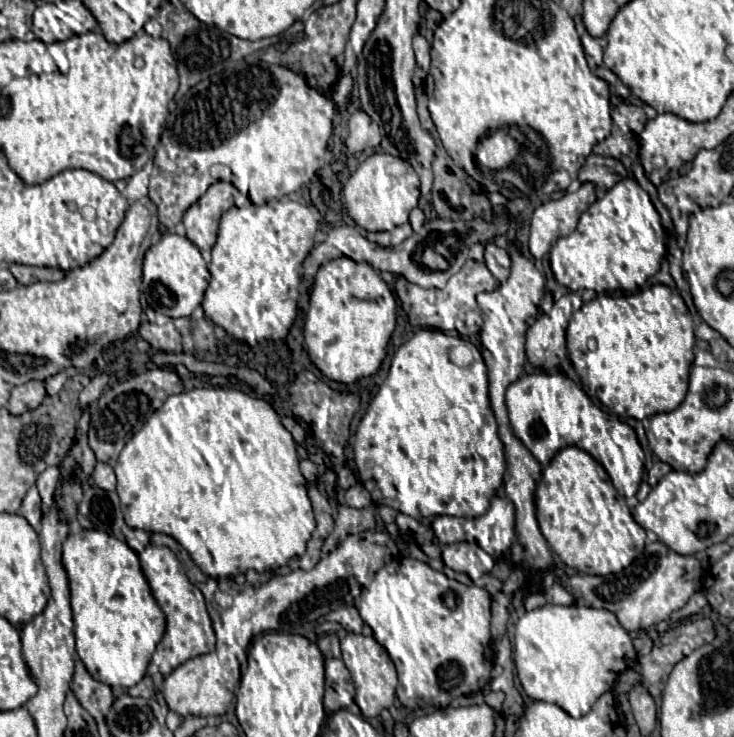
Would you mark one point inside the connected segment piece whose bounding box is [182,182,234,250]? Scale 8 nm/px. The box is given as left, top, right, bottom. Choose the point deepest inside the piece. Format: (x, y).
(201, 221)

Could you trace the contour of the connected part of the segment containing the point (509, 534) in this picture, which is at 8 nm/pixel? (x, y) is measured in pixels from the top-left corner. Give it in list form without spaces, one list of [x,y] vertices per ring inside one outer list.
[[[494,496],[490,500],[490,510],[484,516],[474,518],[468,538],[476,540],[494,560],[502,558],[502,554],[516,542],[514,504],[508,498]]]

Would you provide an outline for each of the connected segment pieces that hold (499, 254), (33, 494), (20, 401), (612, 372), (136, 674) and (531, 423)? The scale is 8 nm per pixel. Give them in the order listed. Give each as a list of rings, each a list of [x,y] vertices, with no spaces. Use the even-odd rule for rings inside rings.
[[[488,242],[484,246],[484,262],[496,280],[500,280],[500,282],[506,280],[506,274],[510,270],[510,256],[506,250]]]
[[[32,486],[28,490],[28,494],[22,500],[22,508],[20,514],[30,522],[32,528],[40,528],[40,520],[42,520],[42,510],[40,510],[40,496],[38,496],[38,488]]]
[[[30,380],[22,386],[14,386],[10,402],[8,402],[8,410],[10,414],[22,414],[26,410],[36,408],[46,396],[46,388],[42,380]]]
[[[664,284],[630,295],[592,298],[572,314],[566,330],[566,342],[570,360],[582,378],[586,394],[595,405],[610,408],[618,416],[644,420],[660,412],[670,412],[688,392],[688,374],[696,348],[694,322],[682,296]]]
[[[78,530],[64,540],[62,564],[70,580],[70,604],[74,614],[76,652],[84,662],[86,670],[94,678],[106,682],[112,688],[128,688],[138,684],[144,678],[150,658],[156,650],[156,644],[160,642],[166,630],[166,618],[150,592],[136,552],[126,542],[108,536],[102,530]]]
[[[546,372],[522,376],[518,382],[510,384],[506,402],[514,434],[542,466],[546,466],[546,462],[550,462],[558,450],[566,446],[578,446],[606,468],[618,492],[624,492],[626,498],[638,492],[643,480],[644,463],[635,431],[615,415],[596,408],[584,390],[568,376]]]

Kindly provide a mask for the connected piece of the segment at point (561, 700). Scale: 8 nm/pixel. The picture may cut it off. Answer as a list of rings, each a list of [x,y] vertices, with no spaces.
[[[546,604],[518,620],[514,662],[518,680],[530,698],[552,702],[580,718],[590,712],[600,694],[612,688],[622,670],[634,666],[636,650],[630,634],[608,610]]]

